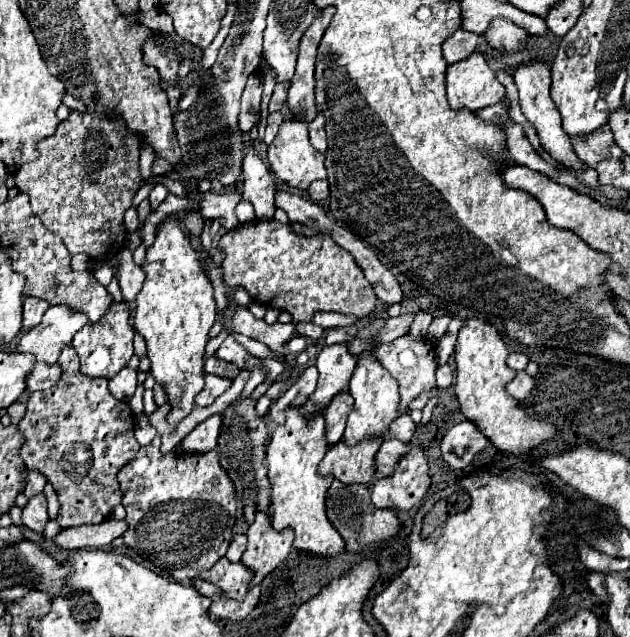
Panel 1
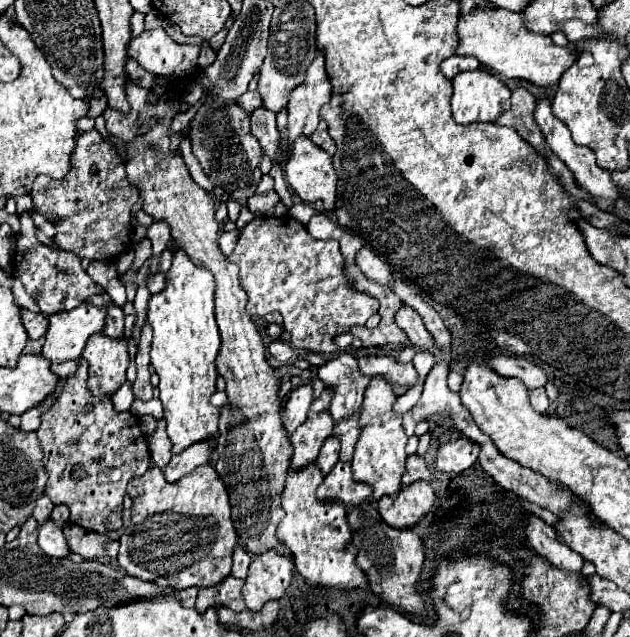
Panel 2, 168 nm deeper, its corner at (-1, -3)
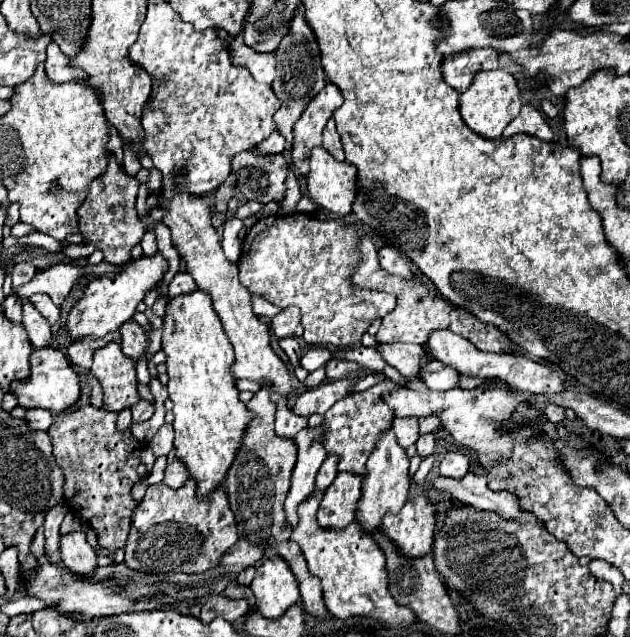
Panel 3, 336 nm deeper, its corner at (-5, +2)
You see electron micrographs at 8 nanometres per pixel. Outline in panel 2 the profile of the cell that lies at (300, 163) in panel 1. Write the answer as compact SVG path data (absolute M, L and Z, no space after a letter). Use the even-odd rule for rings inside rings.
M297 138L297 142L291 148L291 154L287 156L287 164L285 164L287 184L297 192L297 196L307 204L321 200L327 212L335 210L335 196L337 196L337 174L333 170L331 160L333 158L325 150L315 146L309 138Z

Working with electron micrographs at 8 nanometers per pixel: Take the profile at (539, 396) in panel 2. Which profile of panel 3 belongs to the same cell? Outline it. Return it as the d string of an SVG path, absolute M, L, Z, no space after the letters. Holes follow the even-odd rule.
M551 401L545 403L545 409L543 409L543 415L551 421L551 423L563 423L563 409Z

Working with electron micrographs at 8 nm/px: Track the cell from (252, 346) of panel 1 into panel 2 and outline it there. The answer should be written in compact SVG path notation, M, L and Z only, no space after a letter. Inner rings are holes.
M341 352L325 366L318 368L318 377L327 388L333 390L329 414L335 420L347 418L361 408L365 386L369 386L369 376L361 375L356 357Z

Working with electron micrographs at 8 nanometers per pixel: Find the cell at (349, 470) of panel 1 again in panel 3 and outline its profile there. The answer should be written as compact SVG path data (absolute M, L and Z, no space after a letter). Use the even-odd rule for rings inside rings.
M347 471L337 473L335 481L325 489L317 511L317 521L321 527L343 529L355 519L357 503L361 499L361 481L361 475Z

